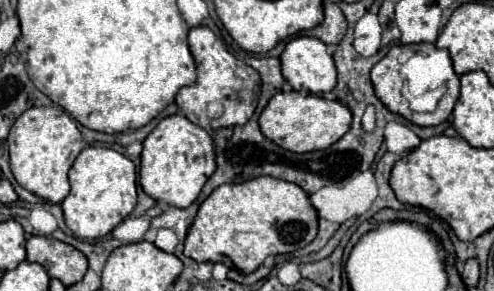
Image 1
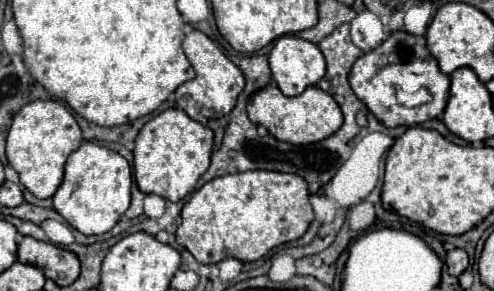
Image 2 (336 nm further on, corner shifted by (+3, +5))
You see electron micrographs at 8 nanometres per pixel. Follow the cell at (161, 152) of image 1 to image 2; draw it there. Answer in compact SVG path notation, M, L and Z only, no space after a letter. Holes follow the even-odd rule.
M177 107L159 113L143 125L135 139L133 169L137 187L143 193L155 193L169 201L181 201L195 189L199 177L207 171L211 149L213 131L209 127L193 121L185 111Z

